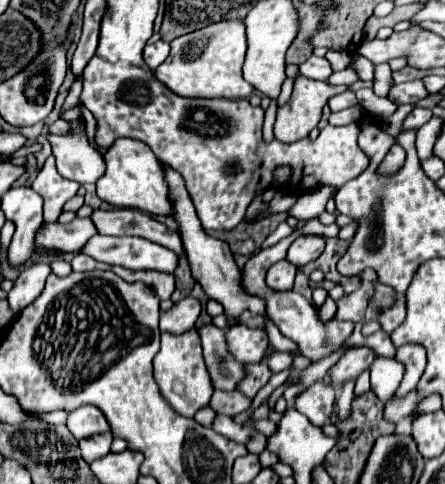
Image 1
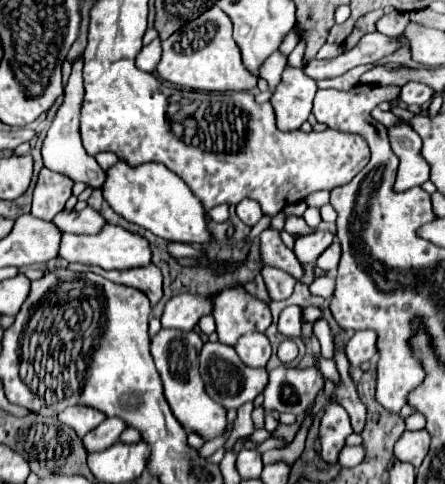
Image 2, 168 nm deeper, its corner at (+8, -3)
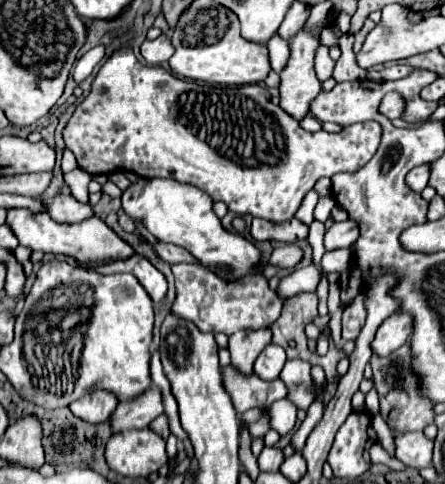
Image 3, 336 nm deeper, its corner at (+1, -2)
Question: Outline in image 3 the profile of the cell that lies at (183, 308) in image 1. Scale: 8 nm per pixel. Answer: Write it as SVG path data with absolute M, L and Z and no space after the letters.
M175 263L171 265L175 275L175 301L173 313L193 321L203 333L225 333L233 335L237 331L257 331L271 327L283 309L283 297L277 291L269 289L263 275L247 277L247 281L227 283L215 277L211 271L199 263Z

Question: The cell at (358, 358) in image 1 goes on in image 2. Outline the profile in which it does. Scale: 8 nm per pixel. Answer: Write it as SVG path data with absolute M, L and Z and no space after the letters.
M362 330L356 332L348 342L346 342L346 356L352 368L360 366L362 362L368 362L376 354L376 334Z

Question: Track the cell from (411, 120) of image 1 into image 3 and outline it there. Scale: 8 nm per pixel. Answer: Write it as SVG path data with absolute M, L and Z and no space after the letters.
M421 165L421 167L415 167L407 173L407 185L411 185L413 191L423 191L427 187L427 165Z

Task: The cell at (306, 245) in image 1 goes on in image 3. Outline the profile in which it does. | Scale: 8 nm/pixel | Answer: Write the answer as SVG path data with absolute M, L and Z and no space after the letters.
M353 219L333 223L331 229L325 233L325 249L341 249L341 247L351 247L355 239L359 237L359 225Z

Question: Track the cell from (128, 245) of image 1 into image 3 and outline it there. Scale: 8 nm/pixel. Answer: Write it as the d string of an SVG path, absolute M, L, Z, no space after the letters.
M7 209L7 225L21 245L43 253L63 253L79 261L127 259L135 251L121 237L117 237L101 219L87 217L81 223L57 223L47 213L33 213L29 209Z

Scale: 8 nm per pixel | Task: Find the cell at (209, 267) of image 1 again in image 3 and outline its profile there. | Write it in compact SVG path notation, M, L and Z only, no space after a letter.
M259 329L259 333L235 333L235 337L229 337L231 365L243 375L251 375L255 359L269 343L271 343L269 329Z

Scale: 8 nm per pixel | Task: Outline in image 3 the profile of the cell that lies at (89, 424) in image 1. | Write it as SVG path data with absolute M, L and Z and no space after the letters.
M97 389L73 401L69 407L79 419L89 421L89 423L101 423L115 411L117 405L119 405L119 399L115 393Z

